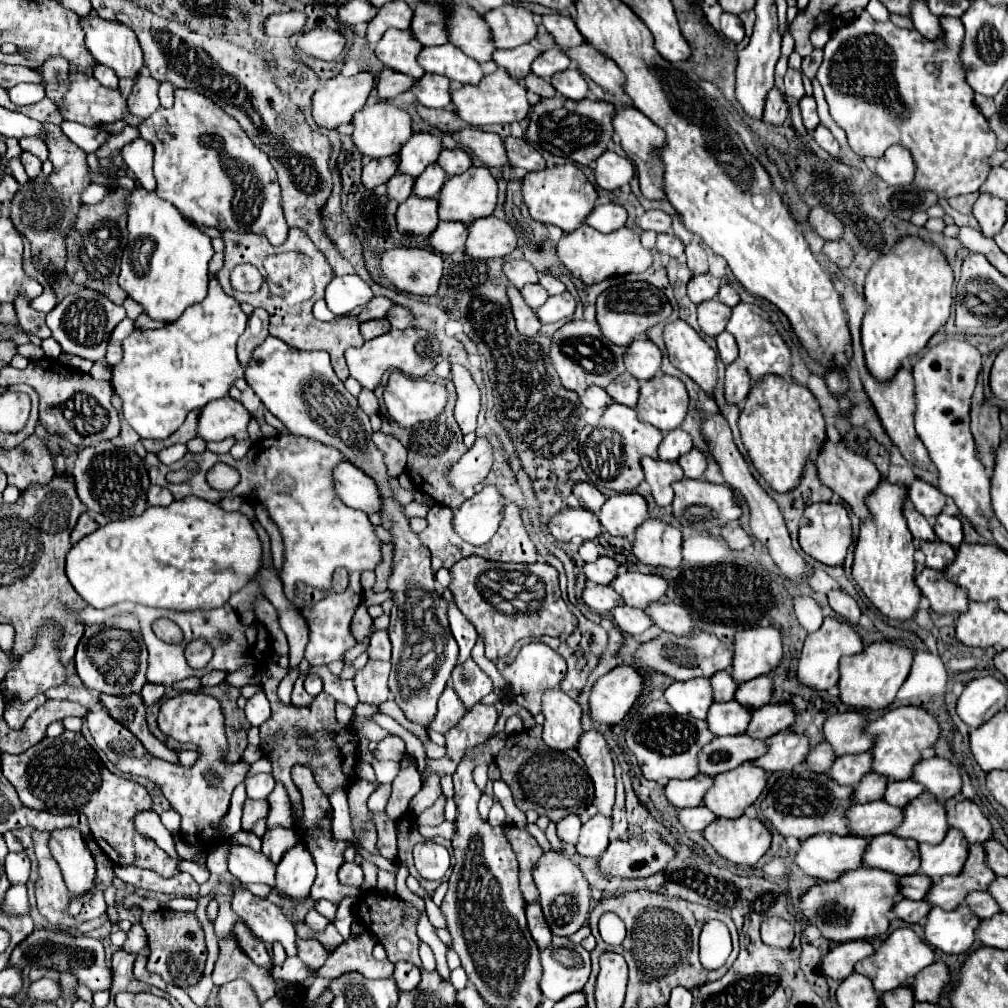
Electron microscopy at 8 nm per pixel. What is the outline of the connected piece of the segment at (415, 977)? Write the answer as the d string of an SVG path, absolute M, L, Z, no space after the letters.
M397 962L395 964L395 972L393 972L393 978L397 982L397 988L407 992L407 990L413 990L417 988L419 980L421 980L421 974L419 974L419 968L409 964L409 962Z

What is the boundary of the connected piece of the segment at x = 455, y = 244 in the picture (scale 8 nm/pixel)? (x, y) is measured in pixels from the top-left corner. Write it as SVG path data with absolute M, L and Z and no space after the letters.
M439 222L439 226L429 234L427 242L429 242L431 250L449 256L449 254L465 248L465 236L467 236L465 224Z

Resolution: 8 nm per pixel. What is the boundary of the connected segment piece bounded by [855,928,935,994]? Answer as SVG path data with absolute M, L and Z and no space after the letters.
M899 928L893 934L889 934L871 956L867 956L865 960L857 962L855 964L855 972L867 976L873 982L875 992L883 994L883 992L889 992L889 990L899 988L899 986L911 984L913 982L913 976L921 968L925 968L925 966L929 966L933 962L935 962L935 954L933 954L931 946L925 944L911 928Z

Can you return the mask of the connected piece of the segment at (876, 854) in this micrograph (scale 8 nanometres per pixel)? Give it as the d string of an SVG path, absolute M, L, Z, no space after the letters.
M893 834L875 836L867 844L867 850L863 854L863 864L897 876L915 874L919 868L917 842L901 840Z

